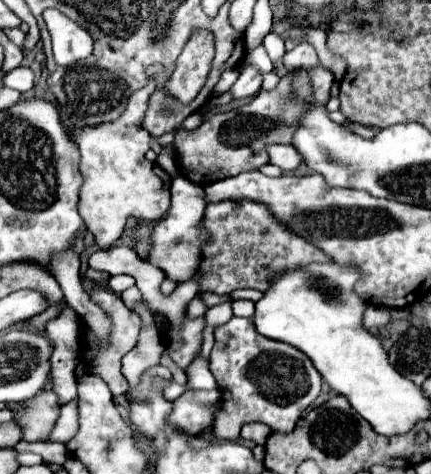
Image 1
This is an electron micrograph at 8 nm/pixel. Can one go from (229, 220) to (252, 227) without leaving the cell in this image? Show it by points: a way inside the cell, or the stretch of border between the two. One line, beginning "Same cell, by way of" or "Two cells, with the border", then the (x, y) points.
Same cell, by way of (241, 221)

